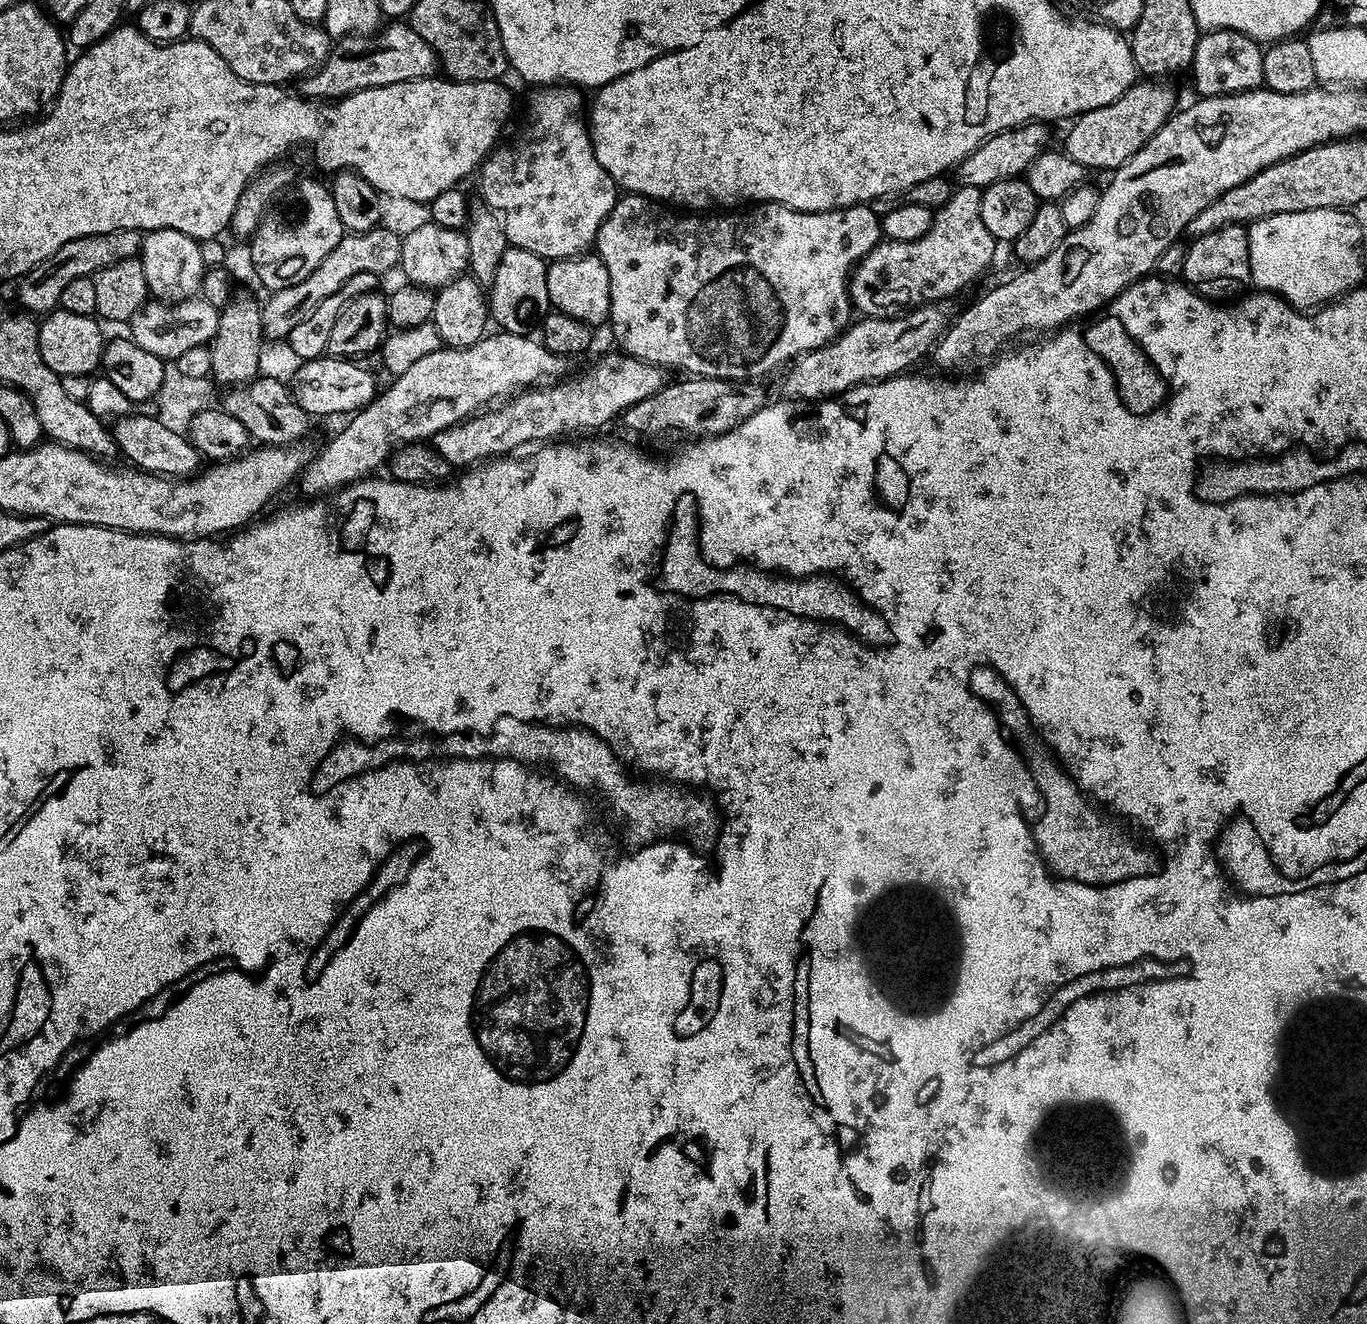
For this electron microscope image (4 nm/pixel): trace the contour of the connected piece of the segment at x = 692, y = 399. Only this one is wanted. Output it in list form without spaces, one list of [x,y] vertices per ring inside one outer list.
[[[705,376],[680,378],[677,384],[665,383],[658,394],[627,408],[622,423],[640,436],[656,436],[659,432],[685,432],[688,438],[721,436],[764,407],[766,397],[762,385],[755,380],[723,380]]]

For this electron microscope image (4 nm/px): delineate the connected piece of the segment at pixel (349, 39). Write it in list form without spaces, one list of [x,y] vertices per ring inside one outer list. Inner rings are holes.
[[[388,22],[370,36],[341,36],[332,45],[332,53],[325,58],[319,68],[308,73],[299,81],[299,95],[307,96],[309,100],[323,100],[335,102],[341,96],[349,96],[355,92],[361,92],[367,88],[381,88],[398,82],[410,82],[411,80],[426,80],[437,71],[438,61],[436,51],[428,45],[426,38],[421,38],[411,23]]]

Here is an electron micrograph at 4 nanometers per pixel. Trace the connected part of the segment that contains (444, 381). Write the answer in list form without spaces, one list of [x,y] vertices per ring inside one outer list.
[[[503,330],[485,334],[469,348],[441,346],[438,350],[434,350],[434,354],[426,354],[426,358],[414,362],[414,366],[406,369],[406,374],[395,377],[385,392],[383,389],[375,400],[371,400],[365,408],[355,413],[349,419],[352,421],[317,456],[315,453],[309,459],[308,467],[298,477],[300,492],[304,495],[301,497],[324,498],[339,492],[348,484],[353,484],[355,480],[371,477],[375,473],[372,471],[379,464],[381,467],[401,444],[431,441],[432,436],[438,434],[438,430],[446,430],[450,426],[461,424],[469,416],[487,409],[493,402],[503,402],[515,396],[517,392],[559,381],[569,375],[568,364],[569,357],[546,350],[539,339]]]

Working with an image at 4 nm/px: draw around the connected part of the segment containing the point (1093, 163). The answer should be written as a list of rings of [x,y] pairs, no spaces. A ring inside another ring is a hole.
[[[1137,82],[1132,87],[1126,89],[1114,102],[1106,106],[1098,106],[1098,110],[1082,112],[1071,121],[1072,129],[1068,132],[1068,137],[1064,140],[1062,151],[1074,162],[1078,162],[1087,170],[1093,168],[1108,168],[1115,170],[1123,166],[1142,146],[1151,138],[1155,132],[1168,121],[1168,117],[1173,115],[1176,104],[1176,92],[1168,82]]]

